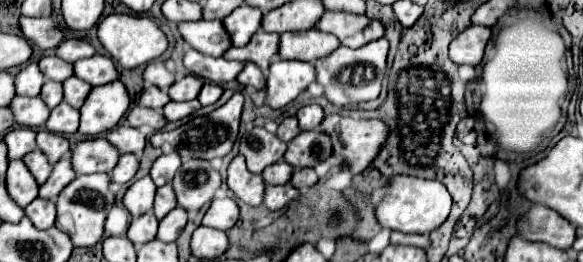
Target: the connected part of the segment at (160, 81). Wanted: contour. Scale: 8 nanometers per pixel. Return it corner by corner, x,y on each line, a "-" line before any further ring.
152,60
144,70
144,84
168,90
174,84
174,74
164,66
162,60

